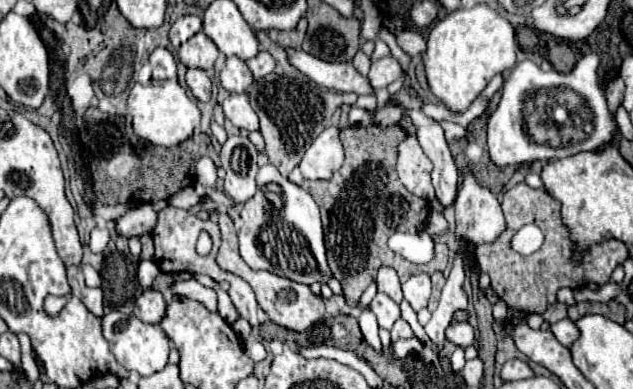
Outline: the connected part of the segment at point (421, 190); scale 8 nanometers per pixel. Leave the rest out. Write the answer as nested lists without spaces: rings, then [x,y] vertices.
[[[407,132],[405,140],[399,144],[399,158],[397,158],[399,180],[409,192],[423,196],[425,200],[431,202],[435,198],[431,186],[431,170],[433,170],[433,162],[421,150],[417,138]]]

